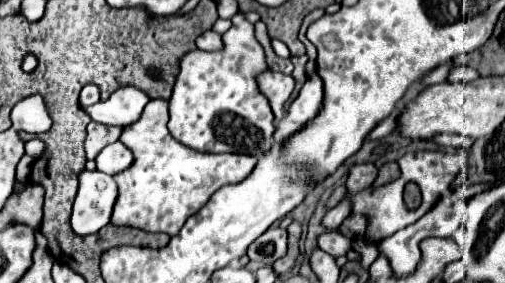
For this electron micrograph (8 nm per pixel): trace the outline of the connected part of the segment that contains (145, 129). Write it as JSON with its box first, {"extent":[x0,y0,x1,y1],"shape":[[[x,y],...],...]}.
{"extent":[109,99,257,237],"shape":[[[153,99],[147,103],[139,123],[133,123],[131,127],[123,129],[119,141],[133,153],[133,163],[125,171],[115,175],[119,195],[113,205],[113,213],[111,213],[111,221],[109,221],[111,225],[137,227],[141,231],[167,233],[173,237],[183,227],[183,223],[209,201],[209,197],[217,189],[221,189],[223,185],[239,183],[241,179],[247,179],[247,175],[251,175],[251,171],[255,169],[257,157],[253,157],[253,155],[237,155],[237,153],[213,155],[213,153],[199,153],[195,149],[185,147],[183,143],[179,143],[177,139],[171,137],[169,129],[167,129],[167,121],[169,121],[167,101]]]}

